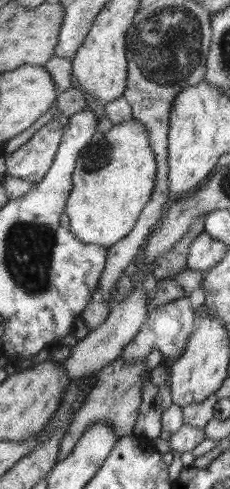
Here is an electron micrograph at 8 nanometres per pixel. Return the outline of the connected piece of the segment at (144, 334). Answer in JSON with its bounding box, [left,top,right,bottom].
[120,296,195,363]

